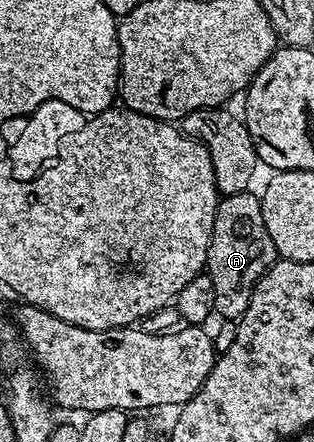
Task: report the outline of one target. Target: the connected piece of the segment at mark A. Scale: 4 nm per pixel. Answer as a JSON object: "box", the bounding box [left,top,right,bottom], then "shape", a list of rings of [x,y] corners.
{"box":[205,189,278,320],"shape":[[[249,189],[238,195],[223,197],[216,208],[216,220],[212,224],[212,240],[208,244],[205,273],[210,275],[214,289],[214,314],[222,320],[237,320],[248,308],[248,300],[252,300],[252,292],[256,284],[264,276],[269,266],[278,258],[276,248],[272,244],[272,236],[268,236],[268,228],[264,224],[262,200],[257,193]]]}

